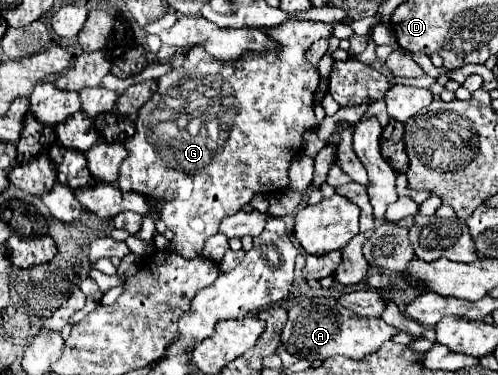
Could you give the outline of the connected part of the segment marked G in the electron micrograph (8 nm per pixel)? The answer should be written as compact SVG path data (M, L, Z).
M287 20L283 24L279 24L277 28L265 28L263 32L275 42L273 48L265 50L265 52L247 52L245 56L241 56L239 60L215 60L209 52L205 52L203 46L193 46L189 52L187 52L187 58L185 58L185 64L179 68L179 70L171 70L167 74L163 74L157 84L157 92L153 94L153 98L141 106L139 110L139 116L135 120L135 136L131 136L131 140L125 142L125 146L129 148L129 156L127 160L123 160L121 168L119 168L119 180L117 180L117 186L123 188L123 190L135 190L135 192L143 192L145 196L151 198L151 202L157 204L159 212L161 212L161 220L167 224L167 228L175 234L175 238L171 240L171 248L191 260L191 258L197 258L203 254L203 248L205 248L205 242L219 232L219 224L225 216L231 216L235 212L241 210L243 204L247 204L255 194L271 194L275 190L281 190L289 184L289 176L287 176L287 170L289 170L289 164L293 162L295 156L299 156L301 152L301 136L307 128L315 128L317 126L317 120L315 120L315 114L313 114L313 94L319 86L319 72L317 68L311 63L307 62L304 53L313 42L321 40L321 38L331 38L333 34L333 28L335 28L335 22L331 24L325 24L325 22L311 22L311 20Z

